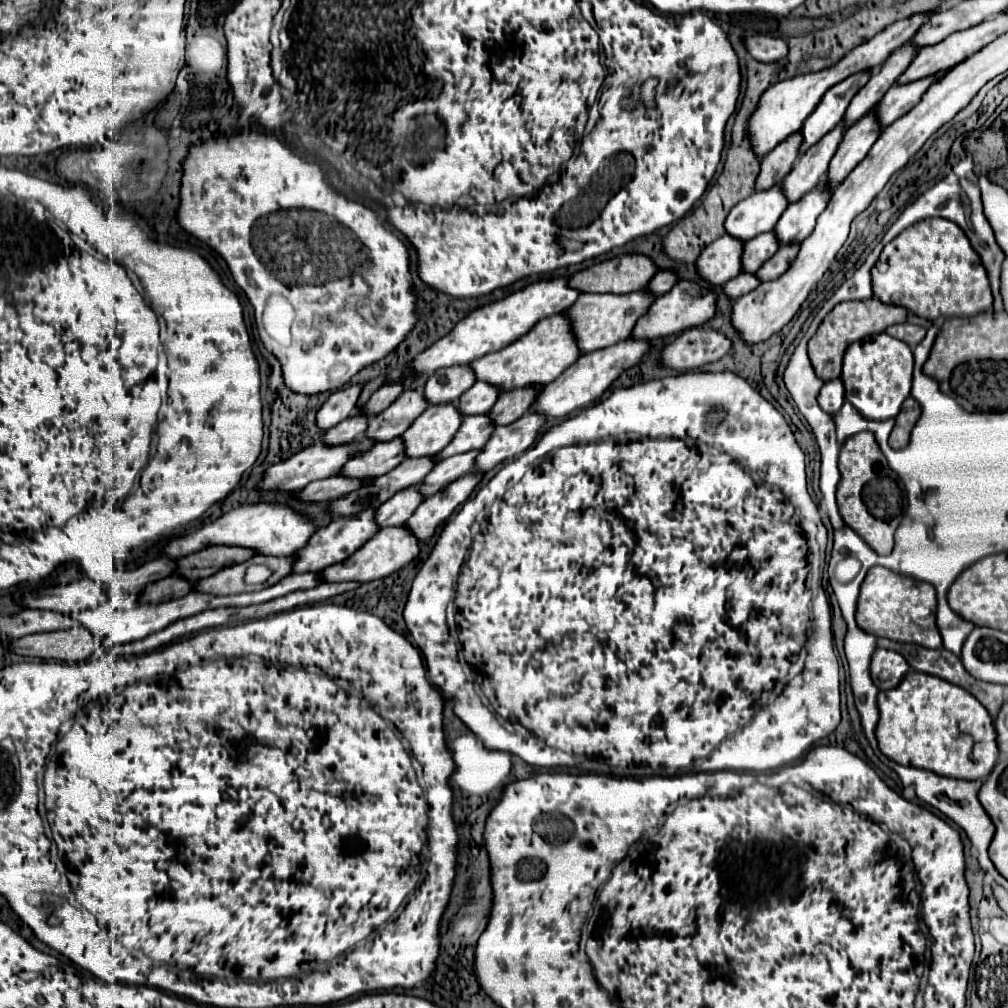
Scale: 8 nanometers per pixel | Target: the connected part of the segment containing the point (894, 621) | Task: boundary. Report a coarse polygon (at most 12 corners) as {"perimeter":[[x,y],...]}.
{"perimeter":[[868,570],[856,622],[896,642],[940,648],[932,584]]}

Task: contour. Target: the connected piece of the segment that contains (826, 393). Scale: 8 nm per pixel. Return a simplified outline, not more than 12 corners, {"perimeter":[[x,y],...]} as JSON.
{"perimeter":[[836,378],[818,394],[824,412],[836,414],[844,404],[844,386]]}

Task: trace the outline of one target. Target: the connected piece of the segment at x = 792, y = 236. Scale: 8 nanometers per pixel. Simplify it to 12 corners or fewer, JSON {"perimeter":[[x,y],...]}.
{"perimeter":[[824,182],[774,226],[780,246],[802,244],[830,200]]}

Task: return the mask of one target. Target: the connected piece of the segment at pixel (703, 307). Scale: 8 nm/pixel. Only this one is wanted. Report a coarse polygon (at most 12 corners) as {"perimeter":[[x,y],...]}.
{"perimeter":[[688,282],[656,298],[630,338],[652,340],[708,322],[714,294]]}

